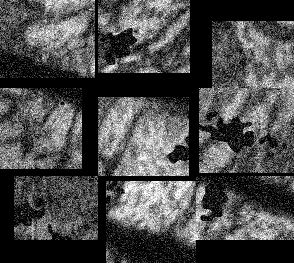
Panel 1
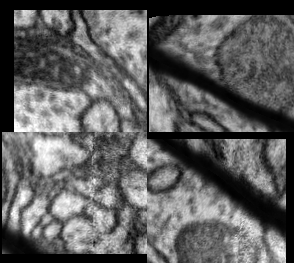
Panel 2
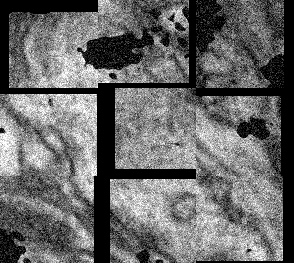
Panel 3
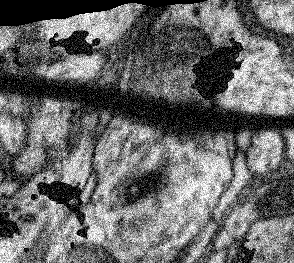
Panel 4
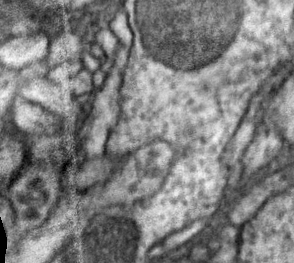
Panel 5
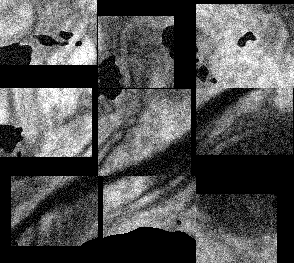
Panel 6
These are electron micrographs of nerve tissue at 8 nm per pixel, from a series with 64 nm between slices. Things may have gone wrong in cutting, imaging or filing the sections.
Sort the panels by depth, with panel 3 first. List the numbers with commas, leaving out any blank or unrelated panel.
3, 6, 2, 4, 1, 5

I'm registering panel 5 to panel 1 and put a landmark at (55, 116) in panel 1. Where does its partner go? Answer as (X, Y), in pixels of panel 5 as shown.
(88, 128)

